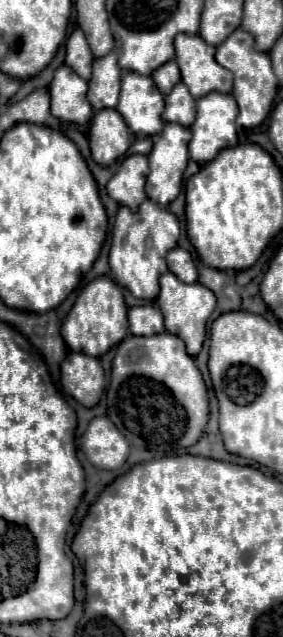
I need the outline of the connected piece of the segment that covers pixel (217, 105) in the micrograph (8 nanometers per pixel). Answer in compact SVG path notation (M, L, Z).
M209 93L197 101L197 119L191 125L193 139L189 143L189 155L197 163L209 163L221 149L237 145L237 131L235 131L235 117L237 117L237 101L233 95L223 93Z

